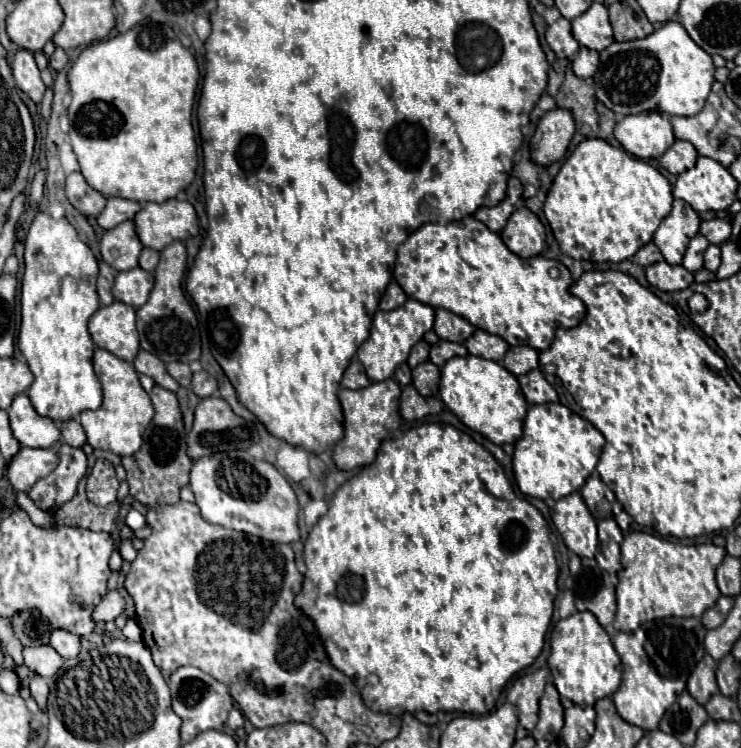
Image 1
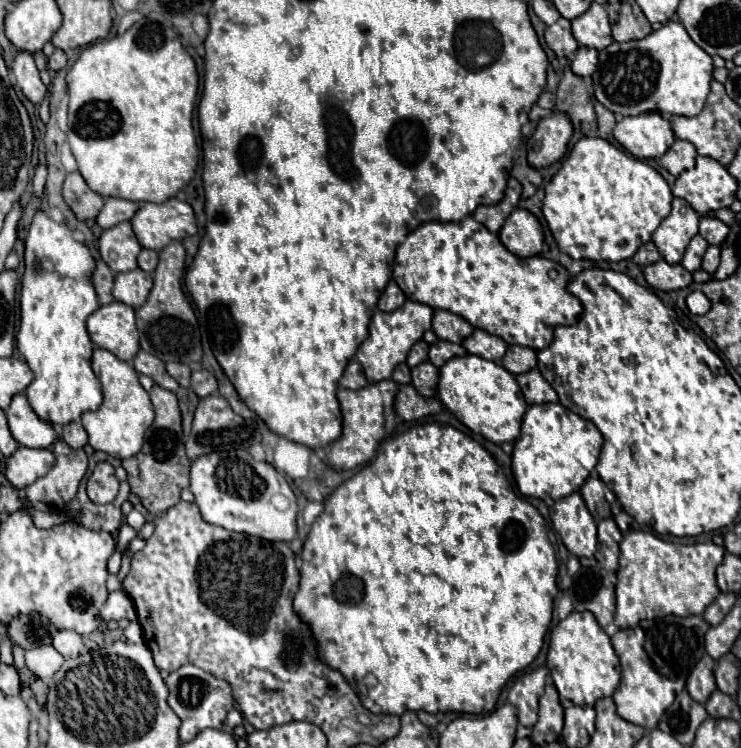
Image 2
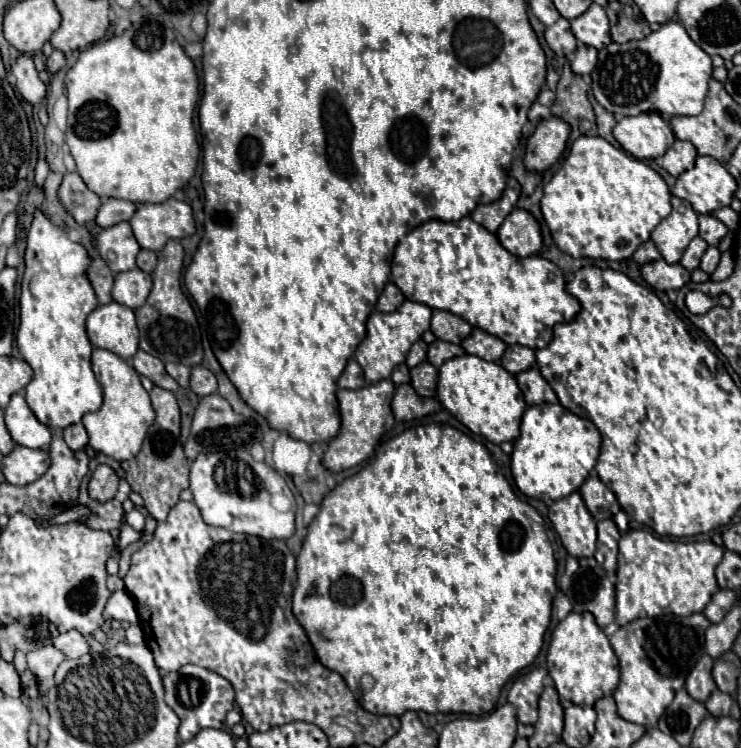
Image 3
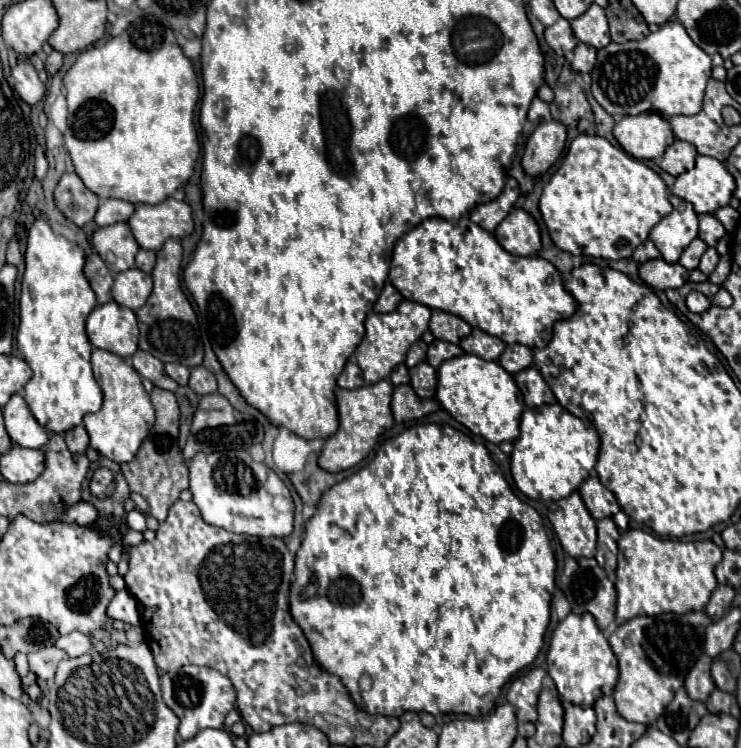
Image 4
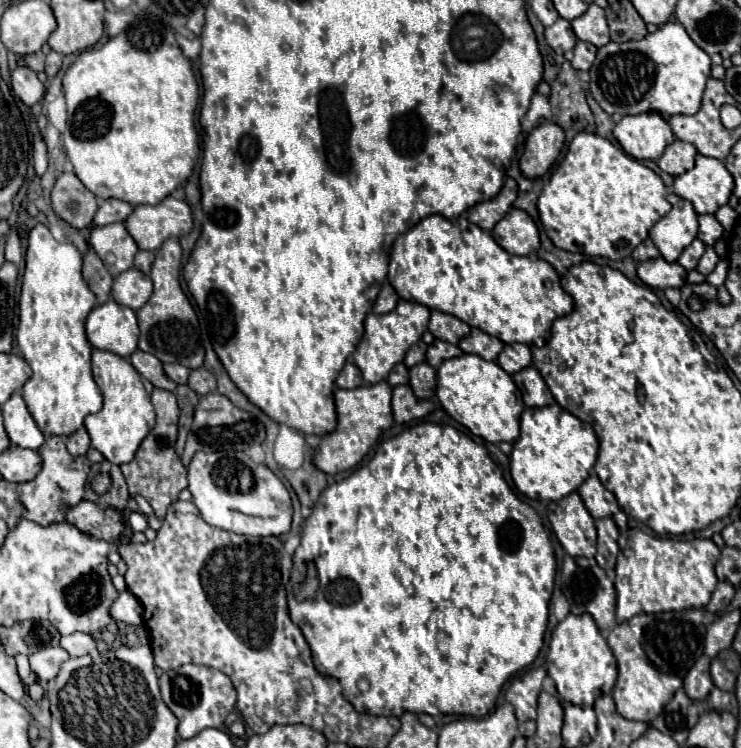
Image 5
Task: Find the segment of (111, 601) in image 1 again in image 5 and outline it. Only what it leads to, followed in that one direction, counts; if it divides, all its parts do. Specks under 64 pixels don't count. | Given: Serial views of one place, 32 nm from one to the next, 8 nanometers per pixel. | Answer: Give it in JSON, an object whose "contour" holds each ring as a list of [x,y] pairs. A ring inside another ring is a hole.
{"contour":[[[124,590],[120,592],[120,596],[116,598],[116,602],[112,604],[110,610],[112,618],[124,624],[140,624],[142,616],[140,616],[140,602],[136,600],[136,596],[132,596],[132,592]]]}

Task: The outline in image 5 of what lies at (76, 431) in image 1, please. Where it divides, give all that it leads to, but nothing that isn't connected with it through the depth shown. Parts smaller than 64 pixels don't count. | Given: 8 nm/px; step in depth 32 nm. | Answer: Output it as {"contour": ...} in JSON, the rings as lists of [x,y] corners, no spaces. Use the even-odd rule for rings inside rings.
{"contour":[[[80,428],[72,436],[68,436],[66,438],[66,448],[72,456],[86,456],[86,452],[90,448],[90,436],[88,436],[86,428]]]}

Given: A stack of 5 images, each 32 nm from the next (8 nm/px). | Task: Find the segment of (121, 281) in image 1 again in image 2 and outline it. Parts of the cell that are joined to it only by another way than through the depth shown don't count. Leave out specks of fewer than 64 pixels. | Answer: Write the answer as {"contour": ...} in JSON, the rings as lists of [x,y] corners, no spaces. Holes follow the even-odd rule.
{"contour":[[[136,268],[130,272],[116,274],[112,296],[114,296],[114,300],[118,300],[122,304],[140,308],[146,302],[150,290],[152,290],[152,276],[140,268]]]}

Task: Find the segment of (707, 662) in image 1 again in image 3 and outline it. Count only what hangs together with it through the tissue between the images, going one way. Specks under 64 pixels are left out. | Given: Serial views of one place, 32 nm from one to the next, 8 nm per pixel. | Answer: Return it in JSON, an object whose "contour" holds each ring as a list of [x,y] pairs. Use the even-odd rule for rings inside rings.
{"contour":[[[704,654],[686,678],[686,692],[698,702],[706,702],[708,696],[716,690],[716,684],[710,674],[712,664],[714,664],[714,660],[708,654]]]}

